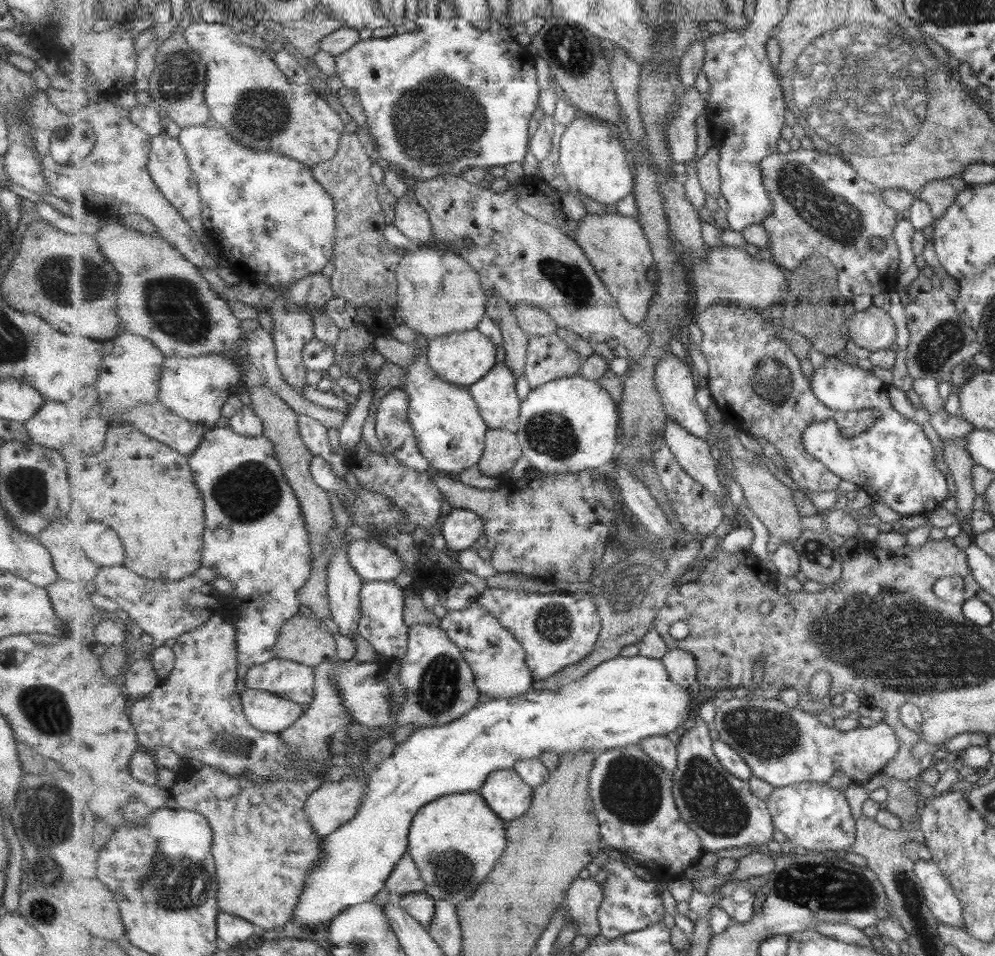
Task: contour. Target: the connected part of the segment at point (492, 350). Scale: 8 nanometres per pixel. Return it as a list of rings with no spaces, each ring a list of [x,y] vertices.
[[[478,329],[432,338],[428,348],[428,359],[433,370],[442,379],[465,387],[481,381],[498,363],[495,344]]]

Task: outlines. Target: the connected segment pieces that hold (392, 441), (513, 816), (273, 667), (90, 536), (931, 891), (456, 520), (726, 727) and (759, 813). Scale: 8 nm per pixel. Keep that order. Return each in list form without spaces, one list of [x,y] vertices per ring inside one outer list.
[[[393,388],[390,390],[377,406],[375,431],[377,439],[386,452],[395,455],[398,459],[405,462],[412,469],[419,472],[431,472],[433,467],[430,465],[429,460],[421,454],[419,450],[417,436],[413,430],[410,418],[409,418],[409,396],[407,391],[399,388]]]
[[[497,770],[487,778],[483,788],[479,790],[486,800],[486,804],[506,823],[517,820],[533,806],[534,788],[523,781],[523,778],[514,770]]]
[[[277,656],[269,662],[249,667],[245,676],[246,687],[277,693],[301,703],[305,710],[314,701],[315,681],[314,667]]]
[[[89,522],[83,528],[77,530],[79,545],[87,546],[87,556],[94,564],[101,567],[121,566],[126,561],[125,548],[117,532],[100,522]]]
[[[929,860],[914,862],[914,874],[922,886],[929,912],[941,924],[962,928],[960,901],[951,892],[950,885],[941,871]]]
[[[452,509],[440,523],[446,549],[452,555],[474,549],[479,536],[485,533],[486,523],[482,515],[467,509]]]
[[[753,692],[753,696],[748,696],[748,693],[745,697],[726,700],[723,703],[718,703],[717,708],[715,709],[715,719],[713,721],[713,728],[715,728],[719,734],[719,739],[725,743],[729,743],[735,751],[739,752],[739,755],[743,756],[743,759],[747,761],[747,765],[754,772],[754,777],[765,780],[769,784],[773,785],[775,788],[783,788],[787,786],[792,786],[795,784],[805,783],[805,782],[815,782],[815,783],[828,783],[831,778],[835,777],[835,772],[843,771],[845,775],[849,776],[852,783],[857,785],[863,785],[863,783],[869,781],[869,778],[873,777],[871,772],[877,772],[877,770],[883,770],[886,767],[887,761],[891,760],[891,756],[894,756],[899,751],[899,741],[898,738],[895,738],[896,734],[894,730],[887,724],[882,721],[873,722],[869,727],[863,727],[859,725],[855,730],[844,731],[840,728],[833,726],[825,726],[819,722],[817,715],[811,714],[809,711],[803,710],[801,707],[789,707],[781,699],[770,699],[764,696],[761,696]]]
[[[697,716],[695,728],[685,731],[678,744],[678,766],[672,779],[682,820],[699,835],[705,852],[716,853],[725,848],[743,848],[748,844],[761,846],[771,842],[776,826],[767,802],[750,789],[749,781],[736,778],[722,766],[714,754],[714,741],[709,730],[711,725]]]

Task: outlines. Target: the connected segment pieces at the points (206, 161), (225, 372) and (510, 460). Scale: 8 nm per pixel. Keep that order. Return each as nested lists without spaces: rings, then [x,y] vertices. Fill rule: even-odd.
[[[219,125],[185,127],[178,134],[178,139],[198,180],[202,219],[207,233],[218,247],[223,262],[239,278],[285,287],[315,272],[321,272],[329,261],[333,264],[338,210],[334,198],[314,177],[312,167],[285,154],[245,146]]]
[[[213,353],[196,357],[166,356],[160,378],[159,401],[181,418],[190,420],[192,423],[204,426],[206,430],[209,430],[217,426],[219,418],[222,417],[225,402],[228,402],[231,396],[236,395],[240,387],[242,387],[242,368],[231,355]]]
[[[490,428],[486,434],[486,449],[478,465],[487,476],[495,478],[511,470],[523,456],[516,429]]]

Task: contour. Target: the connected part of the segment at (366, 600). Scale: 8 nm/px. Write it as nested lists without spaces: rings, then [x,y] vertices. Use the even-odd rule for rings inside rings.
[[[367,581],[361,591],[362,617],[358,634],[366,639],[379,655],[386,656],[391,663],[401,662],[408,651],[410,626],[405,622],[406,592],[393,581]]]

